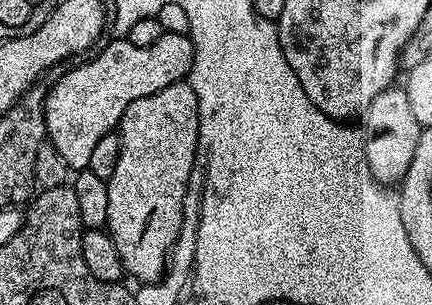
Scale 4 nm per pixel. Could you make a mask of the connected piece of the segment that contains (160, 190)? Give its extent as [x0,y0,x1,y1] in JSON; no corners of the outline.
[105,81,198,284]

